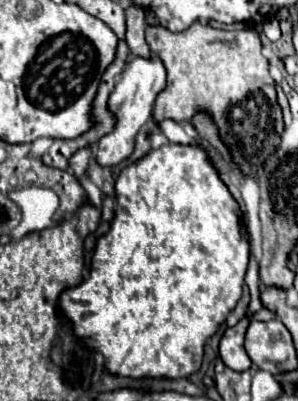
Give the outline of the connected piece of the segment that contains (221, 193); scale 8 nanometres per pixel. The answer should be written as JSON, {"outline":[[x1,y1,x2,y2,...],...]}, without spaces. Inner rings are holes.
{"outline":[[163,145,151,151,147,157,139,159,137,163,125,167,115,185,117,191,117,209,115,219,107,235,97,241,95,247,95,263,91,261,89,277,79,283,77,287,69,287,59,295,59,315,63,315,73,329,73,335,95,353,105,357,105,369,113,375,131,377,131,379,181,379,189,377,201,367,203,361,203,347,207,339,211,339,217,327,227,319,227,315,235,309,237,301,241,299,243,279,249,265,249,243,245,241,245,229,241,221,241,211,237,201,231,197,229,189,217,175,217,167,207,161,205,149,199,147,185,147,185,145]]}

